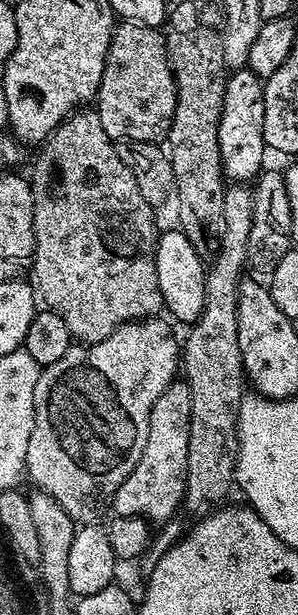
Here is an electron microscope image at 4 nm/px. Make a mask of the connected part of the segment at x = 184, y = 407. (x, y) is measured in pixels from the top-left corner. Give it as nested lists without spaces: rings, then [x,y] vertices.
[[[176,379],[163,392],[161,399],[153,403],[153,411],[149,415],[149,435],[145,439],[145,451],[141,451],[141,459],[137,459],[137,467],[129,471],[125,483],[117,487],[113,509],[120,517],[144,517],[149,523],[167,523],[175,517],[174,513],[184,504],[186,491],[186,456],[189,454],[190,429],[190,387],[187,381]]]

